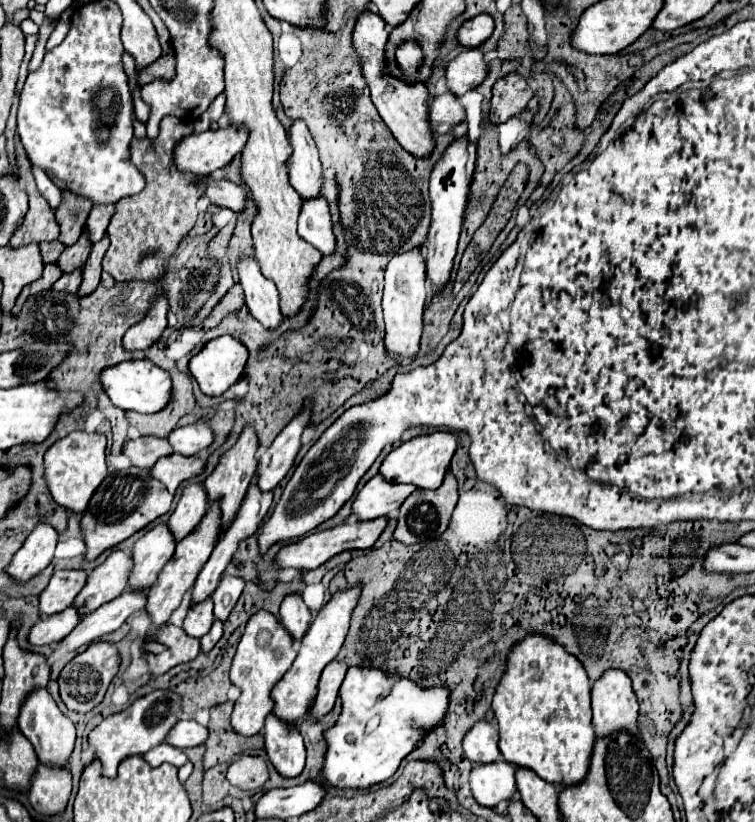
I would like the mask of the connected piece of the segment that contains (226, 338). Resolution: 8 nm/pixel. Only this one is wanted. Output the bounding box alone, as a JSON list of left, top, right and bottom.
[188,335,248,395]

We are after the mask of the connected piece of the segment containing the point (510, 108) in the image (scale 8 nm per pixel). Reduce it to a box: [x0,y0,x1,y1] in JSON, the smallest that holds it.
[490,73,534,123]

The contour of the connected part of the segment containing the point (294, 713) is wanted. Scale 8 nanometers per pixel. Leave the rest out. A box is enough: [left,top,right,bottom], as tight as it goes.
[272,585,362,723]

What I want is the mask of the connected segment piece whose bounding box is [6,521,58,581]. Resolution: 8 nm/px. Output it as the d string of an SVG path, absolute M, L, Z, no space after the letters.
M38 521L36 527L32 529L32 533L26 537L24 545L16 551L12 563L8 565L6 571L14 579L28 581L30 577L34 577L36 573L40 573L42 569L46 569L50 565L56 543L58 543L56 529L52 529L52 525L48 525L44 521Z

